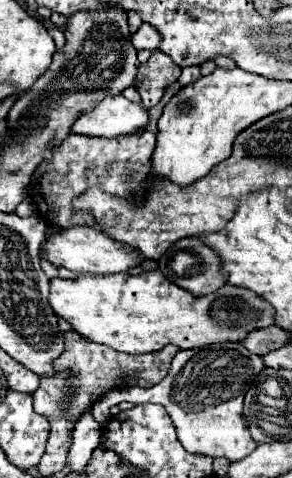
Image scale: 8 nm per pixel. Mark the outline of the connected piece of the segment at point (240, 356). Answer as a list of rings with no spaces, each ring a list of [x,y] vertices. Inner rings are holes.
[[[223,342],[203,348],[179,350],[171,362],[169,374],[159,384],[151,388],[111,390],[99,402],[93,404],[91,414],[97,422],[105,424],[111,418],[109,408],[123,400],[133,404],[159,402],[171,416],[177,430],[177,438],[185,450],[211,458],[223,456],[231,462],[241,460],[257,448],[243,418],[243,396],[255,376],[263,370],[263,366],[263,360],[239,342]]]

